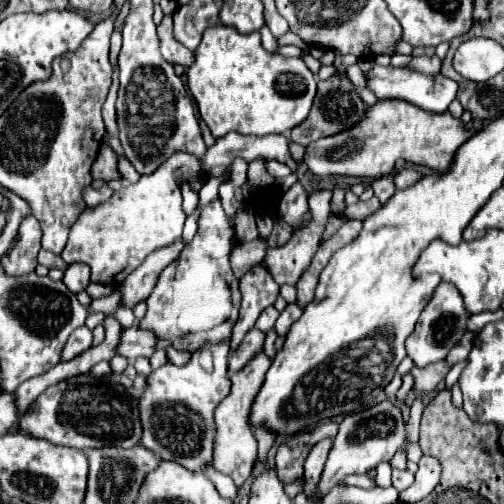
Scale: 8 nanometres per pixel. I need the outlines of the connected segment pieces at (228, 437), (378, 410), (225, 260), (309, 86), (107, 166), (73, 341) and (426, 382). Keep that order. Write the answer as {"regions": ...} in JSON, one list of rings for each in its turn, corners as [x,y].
{"regions":[[[[259,351],[259,355],[255,355],[255,359],[247,363],[247,367],[243,367],[241,371],[229,377],[231,391],[215,409],[217,435],[215,435],[215,447],[213,447],[213,467],[219,473],[229,475],[237,487],[241,487],[251,477],[253,465],[257,461],[257,439],[253,437],[251,427],[249,427],[249,409],[259,387],[263,385],[263,379],[269,367],[271,367],[271,359],[265,355],[265,351]]],[[[389,399],[377,403],[365,411],[351,413],[339,423],[339,433],[333,439],[333,447],[329,451],[321,481],[319,481],[319,495],[327,495],[327,491],[343,481],[345,475],[351,473],[365,473],[367,469],[377,467],[381,461],[391,461],[397,451],[405,451],[407,461],[419,463],[419,455],[423,455],[419,443],[407,443],[407,421],[401,413],[401,407]]],[[[219,199],[211,201],[199,217],[199,229],[197,229],[197,235],[193,237],[193,241],[185,247],[185,251],[181,251],[181,255],[175,263],[167,265],[161,271],[153,293],[147,297],[147,313],[139,321],[141,329],[151,329],[157,335],[157,339],[169,339],[175,349],[185,349],[191,353],[197,351],[205,341],[217,343],[231,335],[231,329],[233,329],[233,325],[237,321],[237,313],[239,313],[241,293],[239,293],[239,281],[233,277],[233,271],[229,267],[231,237],[227,239],[227,227],[229,227],[229,233],[233,233],[233,219],[225,217]]],[[[215,25],[203,33],[203,39],[195,51],[195,63],[187,69],[187,85],[197,101],[197,109],[201,119],[211,129],[213,137],[223,137],[229,131],[237,131],[243,135],[271,135],[271,133],[287,133],[307,117],[313,97],[315,97],[315,75],[307,69],[301,57],[281,57],[277,53],[269,53],[261,45],[261,35],[249,33],[241,35],[233,27]]],[[[107,143],[101,145],[99,157],[91,167],[91,177],[99,179],[99,181],[107,181],[107,179],[117,179],[117,153],[109,149]]],[[[87,325],[77,327],[77,329],[71,333],[71,337],[69,337],[69,341],[67,341],[67,345],[65,345],[63,353],[61,353],[61,359],[63,359],[63,361],[69,361],[69,359],[77,357],[79,353],[83,353],[83,351],[89,349],[89,347],[91,347],[91,329],[89,329]]],[[[443,361],[433,363],[429,367],[423,367],[423,369],[413,367],[411,375],[415,377],[415,391],[417,391],[417,395],[427,395],[427,393],[435,391],[437,385],[445,379],[447,371],[449,371],[449,367]]]]}

